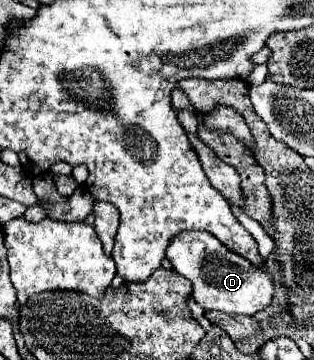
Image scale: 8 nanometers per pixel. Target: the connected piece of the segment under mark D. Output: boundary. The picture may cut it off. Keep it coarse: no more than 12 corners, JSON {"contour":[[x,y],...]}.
{"contour":[[181,231],[165,251],[205,309],[255,315],[271,275],[209,231]]}

